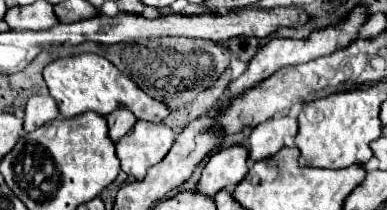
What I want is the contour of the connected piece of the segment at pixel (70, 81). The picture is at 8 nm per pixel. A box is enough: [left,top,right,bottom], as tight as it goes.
[44,54,170,122]

